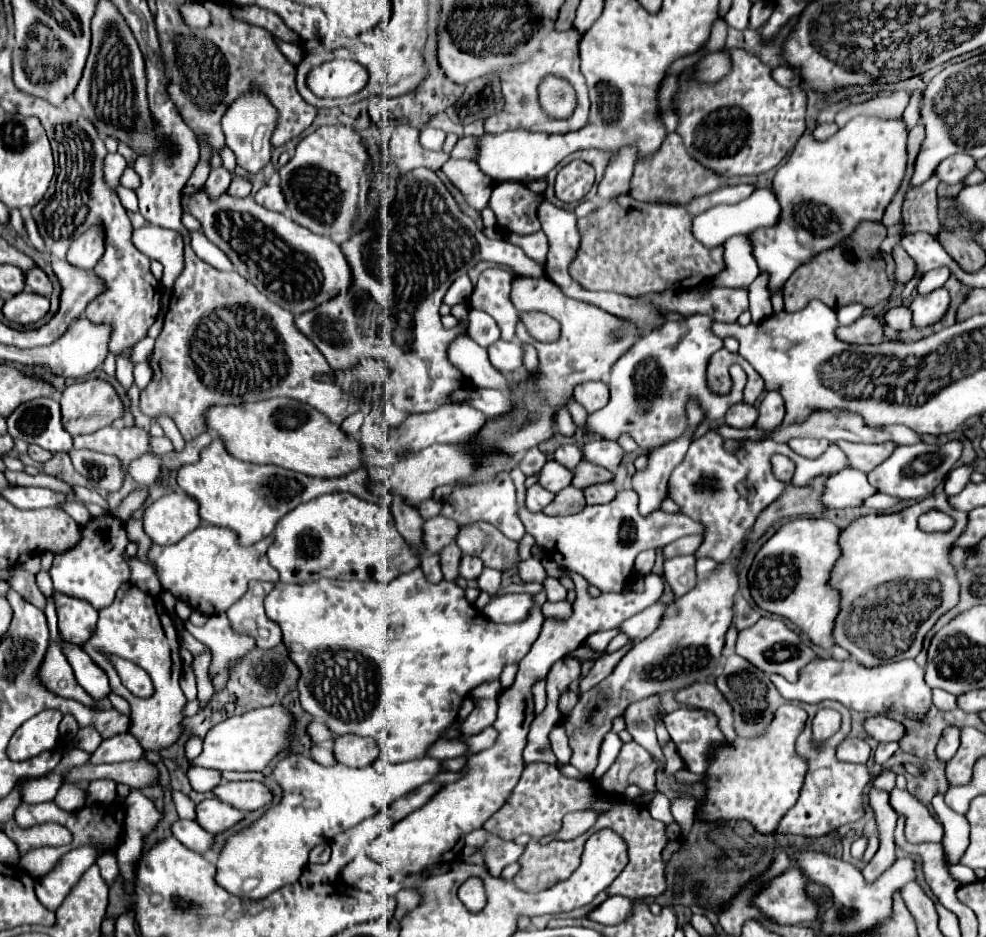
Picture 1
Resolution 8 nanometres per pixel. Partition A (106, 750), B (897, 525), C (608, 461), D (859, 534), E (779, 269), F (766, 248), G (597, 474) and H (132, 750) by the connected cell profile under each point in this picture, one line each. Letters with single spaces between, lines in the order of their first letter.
A H
B D
C
E F
G

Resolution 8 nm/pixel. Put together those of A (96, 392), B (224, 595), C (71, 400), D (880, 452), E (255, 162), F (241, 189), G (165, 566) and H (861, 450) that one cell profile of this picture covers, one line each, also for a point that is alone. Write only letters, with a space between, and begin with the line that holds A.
A C
B G
D H
E
F

